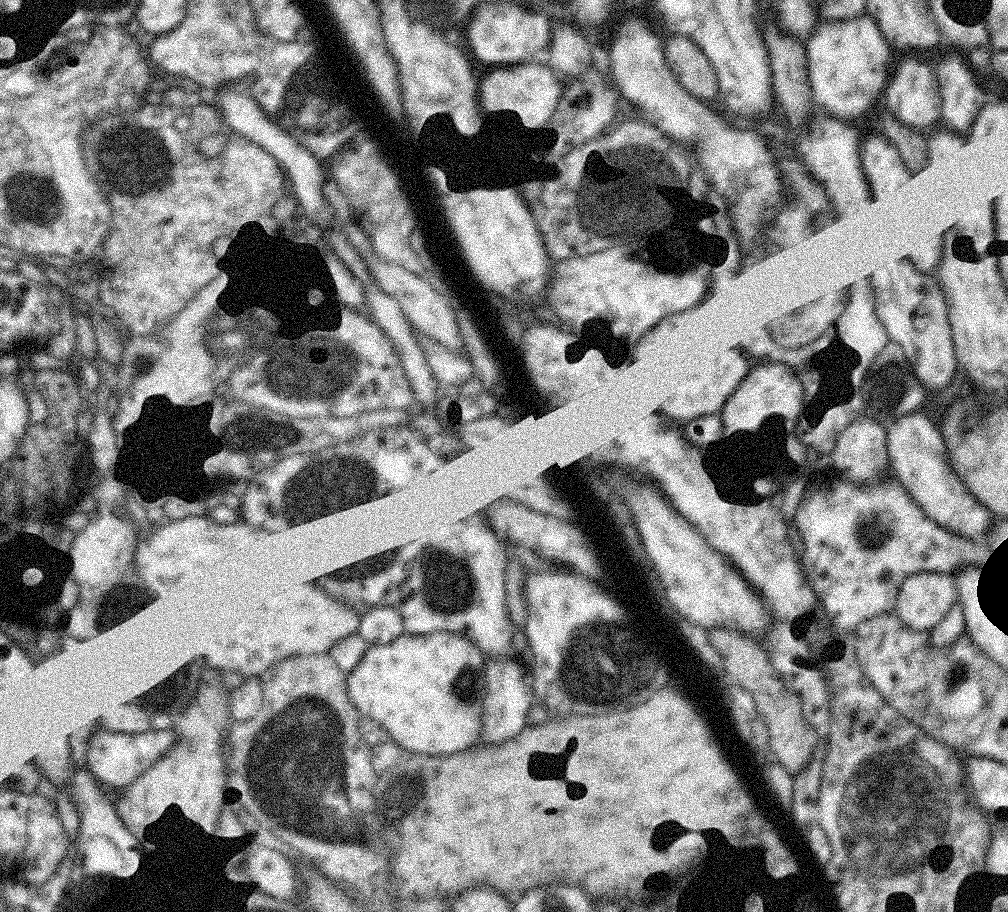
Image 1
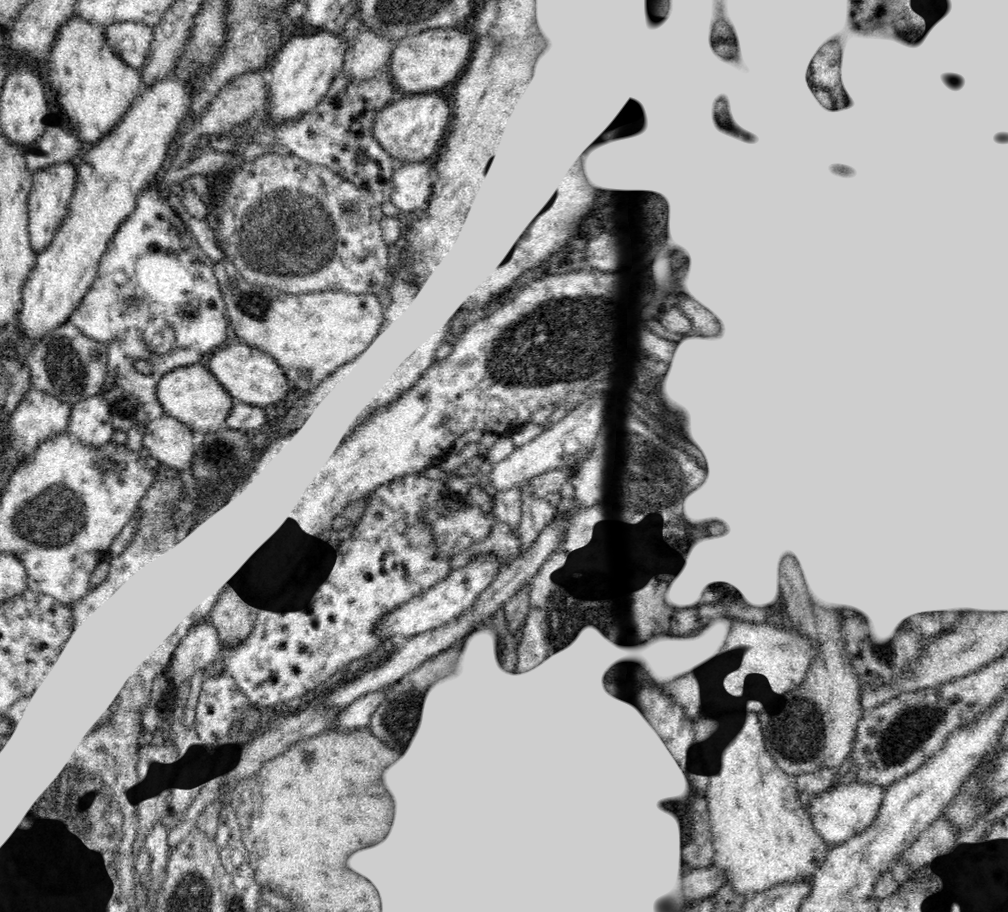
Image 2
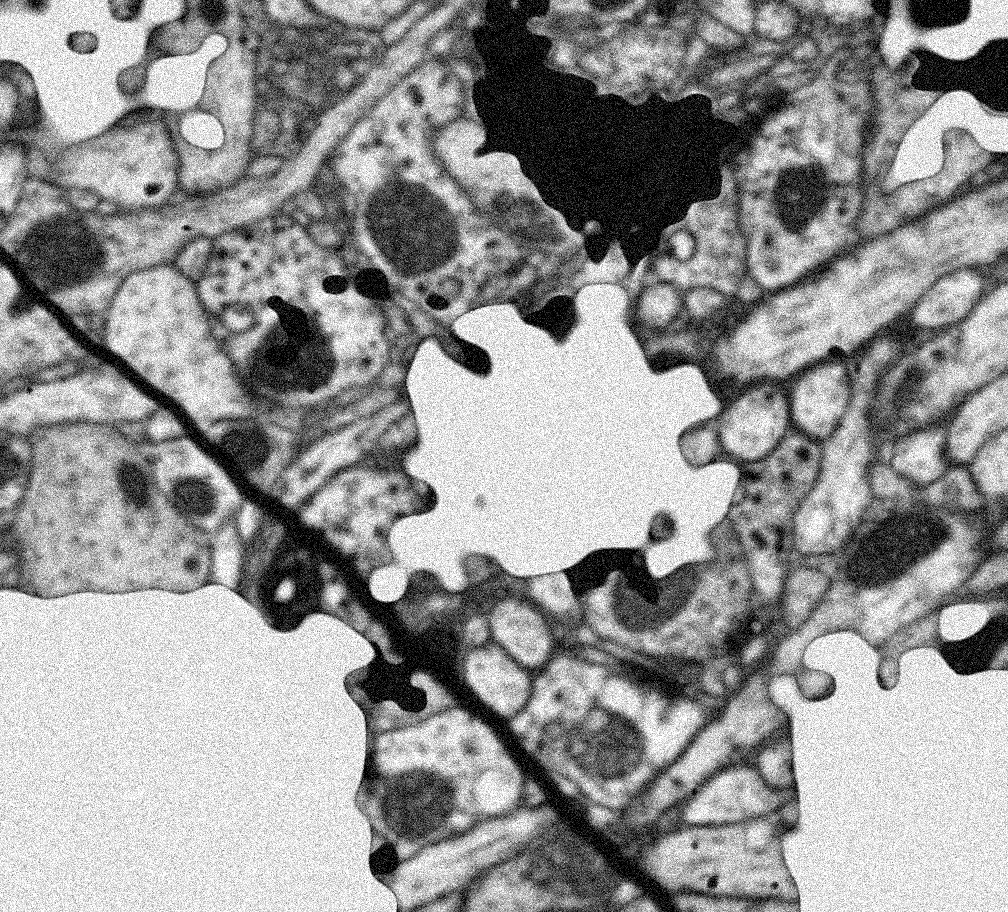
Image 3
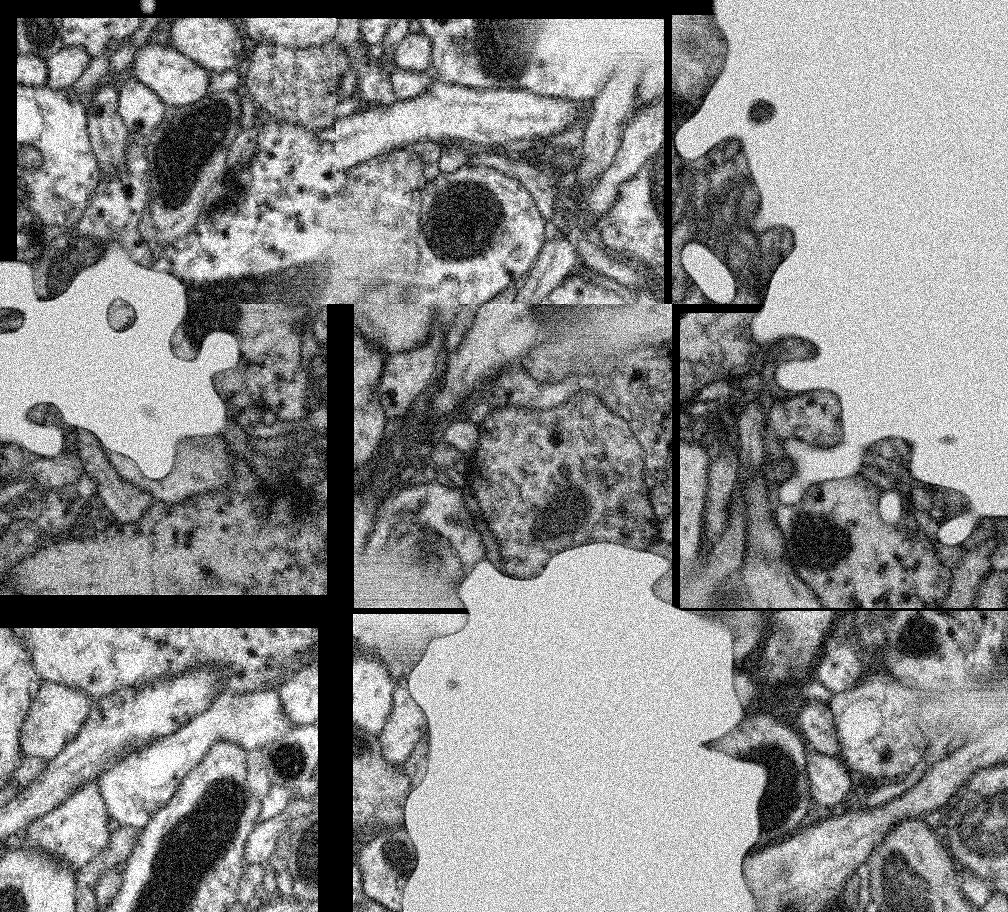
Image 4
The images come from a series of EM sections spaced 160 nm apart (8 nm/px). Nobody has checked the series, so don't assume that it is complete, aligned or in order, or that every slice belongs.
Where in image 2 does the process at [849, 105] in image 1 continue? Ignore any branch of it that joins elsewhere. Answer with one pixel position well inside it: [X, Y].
[94, 86]

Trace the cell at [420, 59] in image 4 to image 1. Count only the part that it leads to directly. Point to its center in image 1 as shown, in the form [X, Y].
[163, 8]

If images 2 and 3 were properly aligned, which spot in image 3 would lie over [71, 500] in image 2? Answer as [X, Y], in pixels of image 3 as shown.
[431, 787]

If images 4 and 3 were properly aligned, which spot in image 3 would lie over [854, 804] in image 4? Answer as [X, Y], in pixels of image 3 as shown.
[644, 272]

